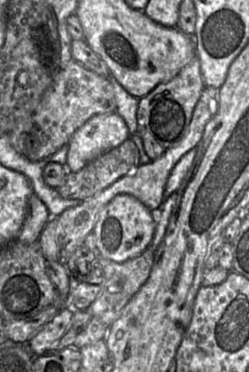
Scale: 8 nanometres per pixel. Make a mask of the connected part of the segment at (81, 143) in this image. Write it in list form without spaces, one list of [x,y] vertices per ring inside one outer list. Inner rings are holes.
[[[116,111],[94,115],[70,139],[67,170],[81,170],[92,160],[116,148],[130,137],[125,120]]]

